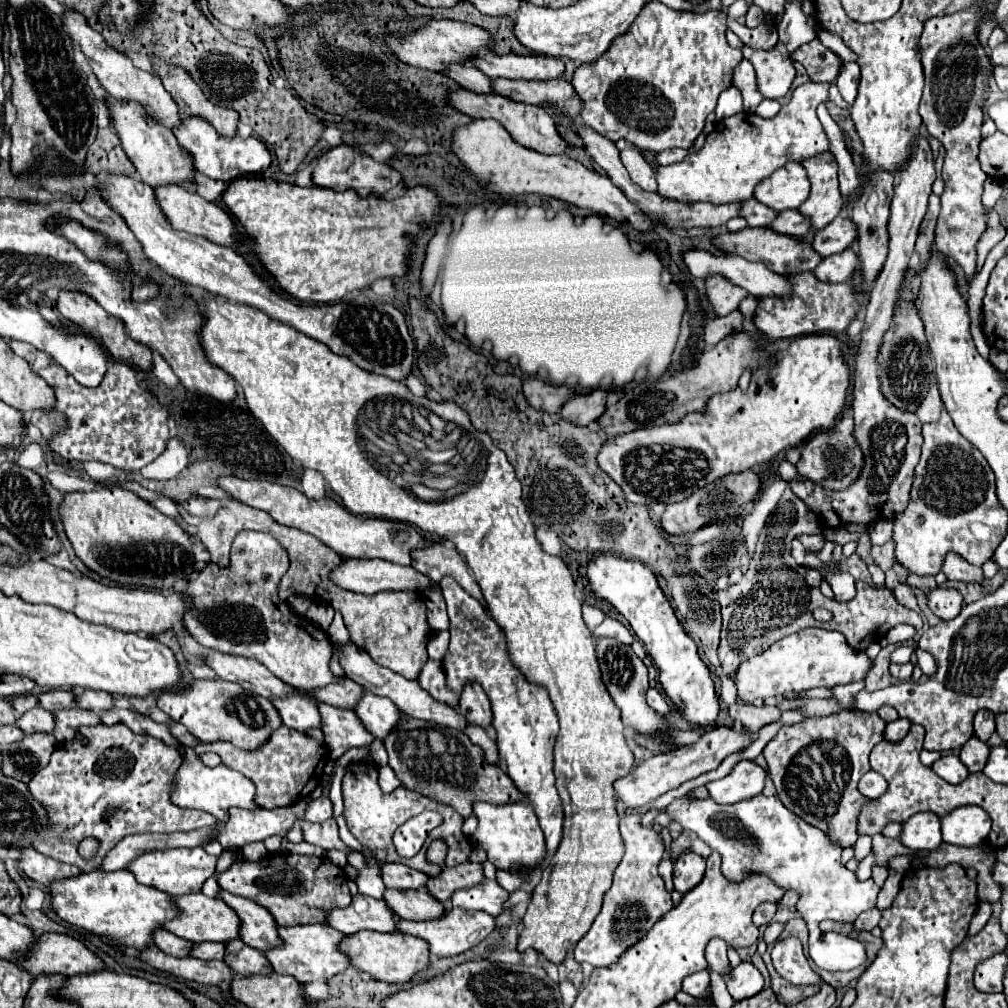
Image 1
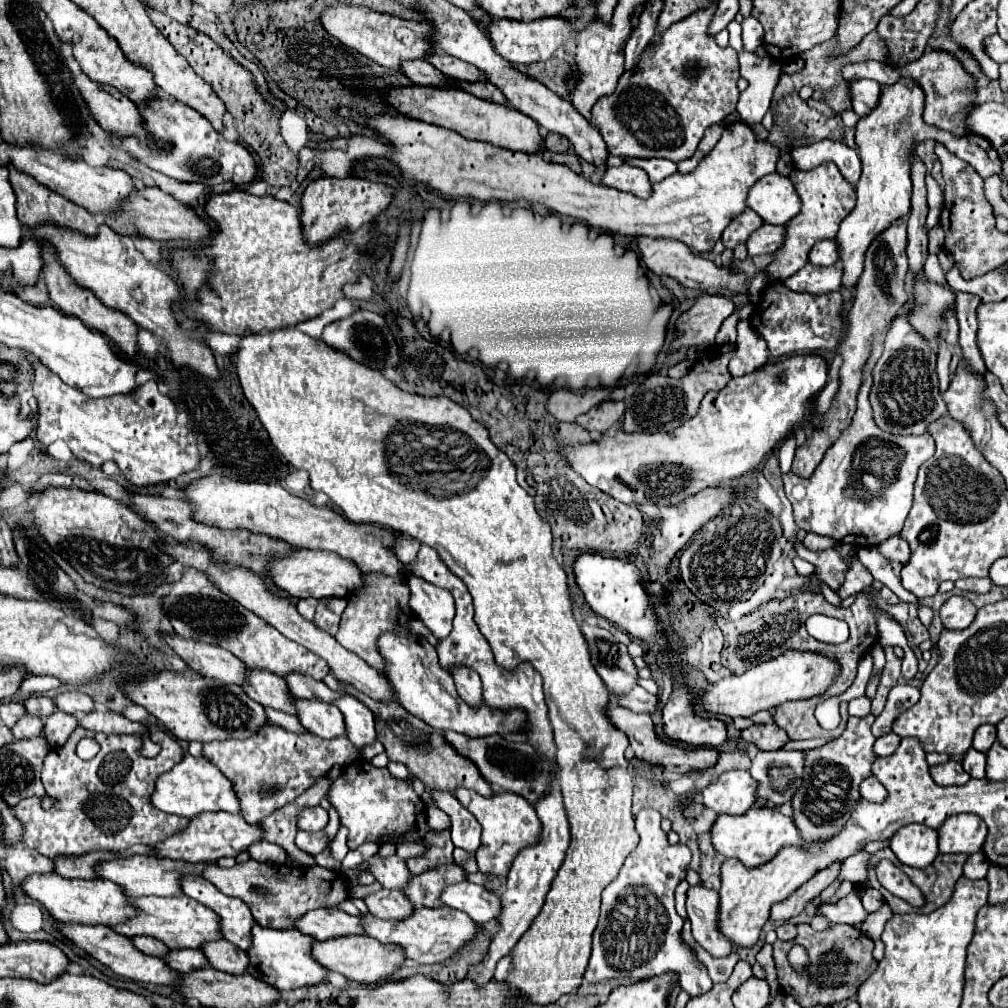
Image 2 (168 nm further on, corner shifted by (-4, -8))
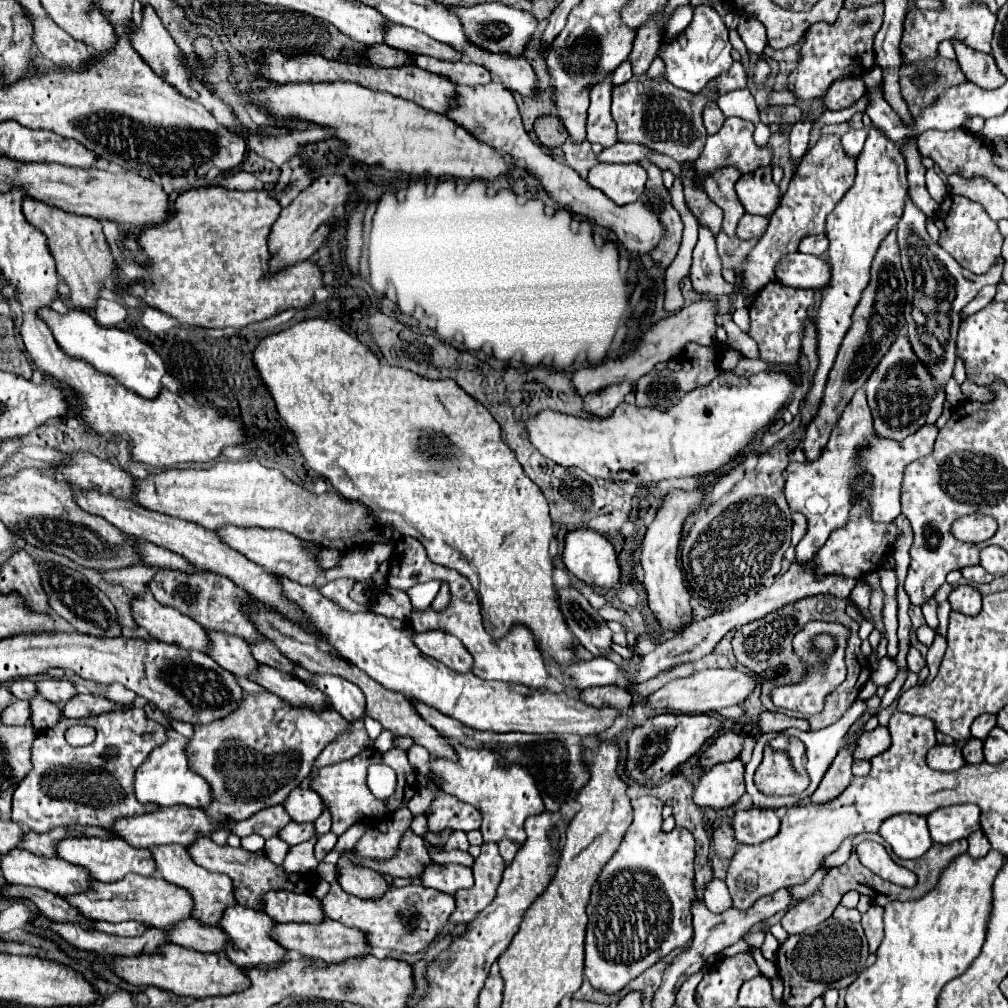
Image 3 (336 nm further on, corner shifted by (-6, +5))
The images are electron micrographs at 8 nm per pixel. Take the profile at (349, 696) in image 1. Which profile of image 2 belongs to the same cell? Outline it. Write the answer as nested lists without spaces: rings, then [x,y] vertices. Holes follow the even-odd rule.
[[[287,673],[285,675],[285,683],[289,687],[289,691],[295,695],[295,697],[303,697],[303,699],[309,699],[309,697],[319,697],[321,701],[335,701],[335,697],[341,697],[345,695],[343,689],[341,691],[331,691],[323,681],[317,681],[313,677],[307,677],[307,675],[301,675],[301,673]]]

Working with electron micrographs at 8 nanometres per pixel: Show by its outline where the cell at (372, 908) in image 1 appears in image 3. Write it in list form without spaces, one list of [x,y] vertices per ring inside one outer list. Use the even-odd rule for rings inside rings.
[[[271,890],[263,896],[265,908],[277,922],[321,922],[325,912],[321,912],[321,902],[314,895],[298,894],[287,890]]]

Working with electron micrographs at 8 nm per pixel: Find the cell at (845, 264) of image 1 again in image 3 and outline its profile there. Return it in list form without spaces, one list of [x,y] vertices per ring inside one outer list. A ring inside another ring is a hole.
[[[785,254],[777,264],[777,280],[791,288],[825,288],[829,284],[829,264],[811,254]]]

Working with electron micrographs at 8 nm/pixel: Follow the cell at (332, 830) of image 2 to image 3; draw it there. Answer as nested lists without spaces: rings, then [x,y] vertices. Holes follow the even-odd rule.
[[[275,836],[265,841],[264,851],[272,862],[281,865],[289,848],[287,843],[282,841],[278,836]]]

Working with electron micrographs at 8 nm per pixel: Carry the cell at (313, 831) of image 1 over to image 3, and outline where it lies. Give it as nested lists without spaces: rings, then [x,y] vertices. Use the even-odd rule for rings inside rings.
[[[289,822],[281,832],[279,836],[289,844],[289,846],[295,846],[295,844],[301,844],[301,842],[307,842],[311,838],[317,836],[317,830],[315,830],[315,824],[307,822],[307,824],[297,824],[297,822]]]

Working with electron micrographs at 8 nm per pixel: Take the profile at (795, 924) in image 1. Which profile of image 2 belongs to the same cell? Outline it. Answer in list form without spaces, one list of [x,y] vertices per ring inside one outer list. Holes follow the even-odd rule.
[[[797,925],[799,937],[795,939],[795,945],[803,945],[807,955],[809,955],[809,969],[805,973],[797,973],[789,961],[789,943],[787,941],[775,941],[773,943],[773,957],[775,957],[775,967],[779,971],[779,985],[783,993],[791,993],[801,1005],[833,1005],[839,1001],[845,1001],[853,997],[859,989],[859,985],[875,971],[877,963],[871,955],[873,943],[867,941],[863,935],[845,935],[843,931],[857,931],[851,925],[835,925],[829,931],[813,931],[811,925]]]

